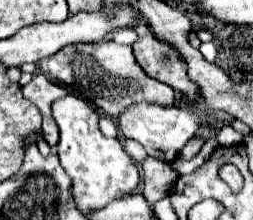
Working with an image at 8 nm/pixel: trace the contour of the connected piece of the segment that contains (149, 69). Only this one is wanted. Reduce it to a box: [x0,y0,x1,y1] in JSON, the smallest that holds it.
[132,21,200,103]

